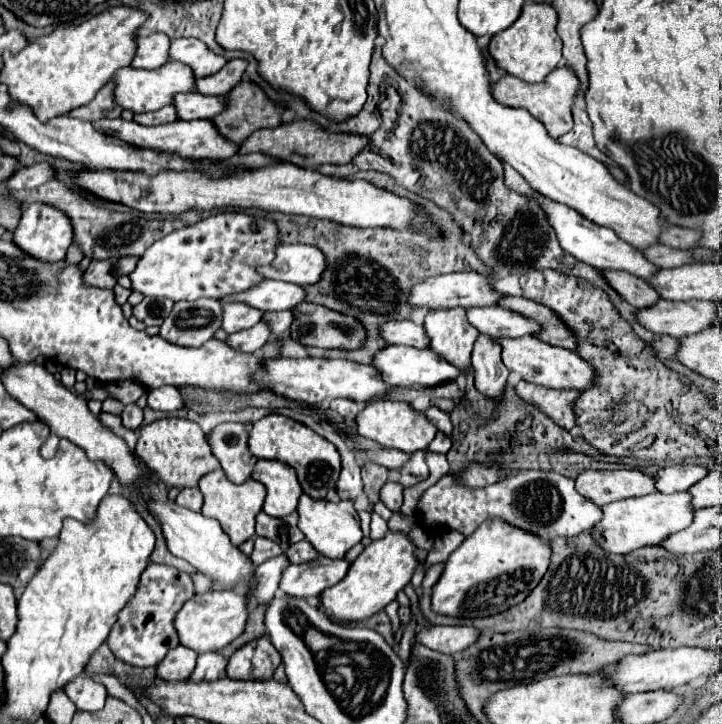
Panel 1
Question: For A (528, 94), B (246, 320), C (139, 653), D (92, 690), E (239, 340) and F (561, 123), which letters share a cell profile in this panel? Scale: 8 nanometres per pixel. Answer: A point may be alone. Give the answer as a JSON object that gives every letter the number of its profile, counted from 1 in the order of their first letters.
{"A":1,"B":2,"C":3,"D":4,"E":5,"F":1}

